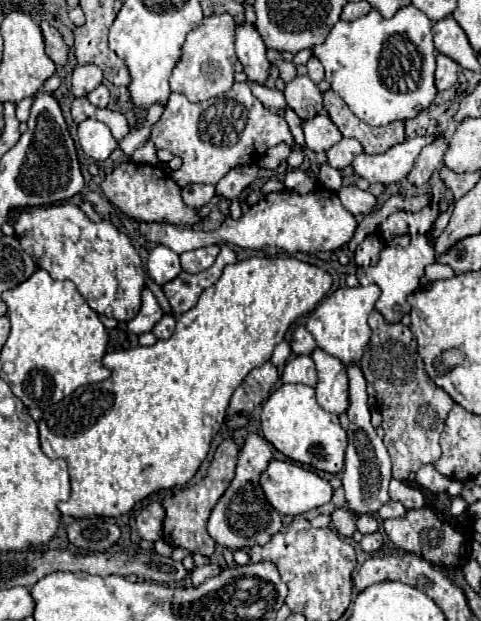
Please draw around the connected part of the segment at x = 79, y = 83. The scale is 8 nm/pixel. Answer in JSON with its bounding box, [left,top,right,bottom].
[72,64,102,98]

